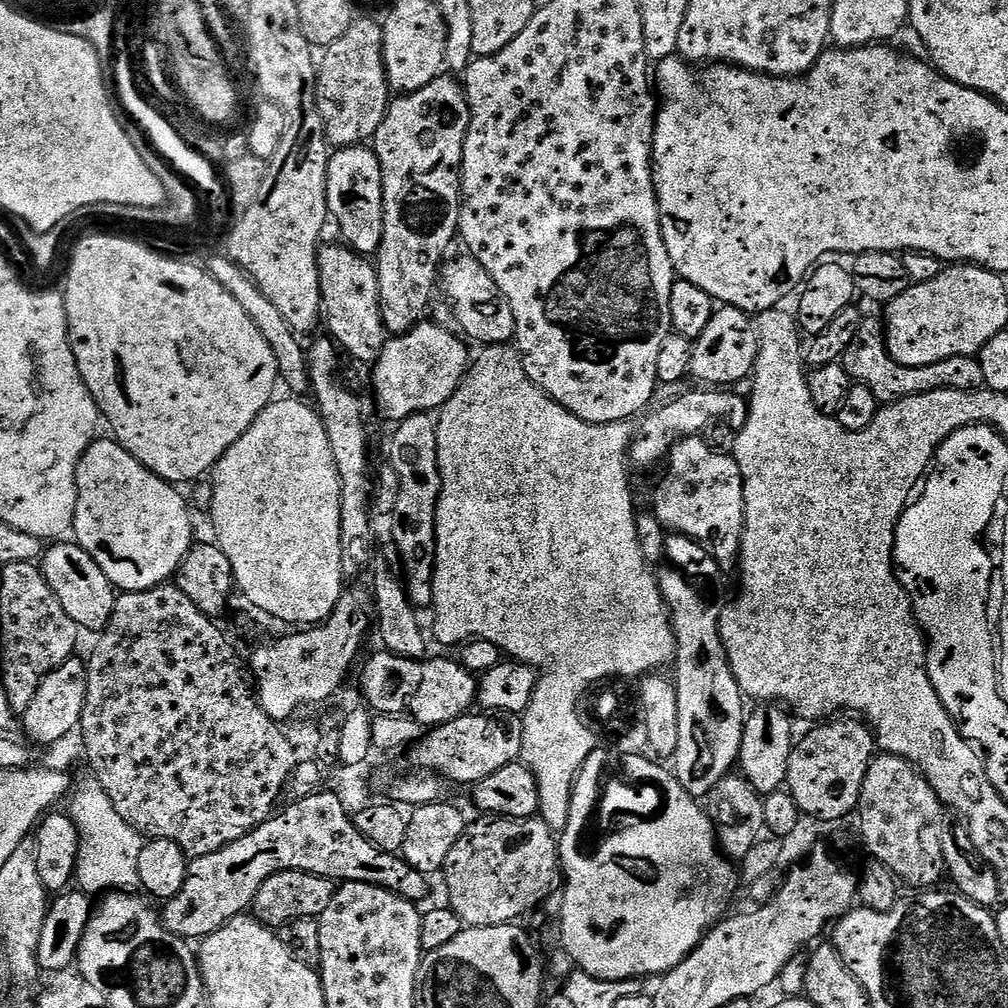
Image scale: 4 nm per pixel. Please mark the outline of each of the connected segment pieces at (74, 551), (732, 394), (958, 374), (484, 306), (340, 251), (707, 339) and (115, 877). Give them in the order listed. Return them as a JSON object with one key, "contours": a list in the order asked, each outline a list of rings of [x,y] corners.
{"contours":[[[[75,542],[53,543],[44,553],[40,569],[47,579],[47,584],[54,590],[55,596],[66,610],[66,614],[79,627],[93,634],[104,631],[113,616],[118,595],[117,589],[106,577],[98,562],[91,558],[83,547]]],[[[736,390],[704,391],[708,392],[688,392],[685,396],[680,396],[677,400],[662,405],[661,408],[653,407],[639,421],[630,449],[630,460],[635,467],[636,464],[640,468],[654,467],[659,460],[661,463],[667,457],[668,451],[672,449],[677,440],[686,436],[700,436],[717,422],[725,420],[726,424],[735,430],[744,427],[748,417],[748,400],[745,397],[740,397]]],[[[880,318],[864,319],[858,334],[854,334],[854,342],[850,342],[850,346],[844,352],[842,363],[851,380],[869,388],[874,398],[884,406],[897,404],[900,400],[934,390],[979,392],[984,388],[982,366],[976,356],[946,358],[942,362],[921,368],[911,368],[894,362],[894,358],[888,353],[888,344],[884,340],[884,322]]],[[[461,254],[457,260],[445,259],[440,269],[438,284],[442,292],[444,288],[445,298],[452,303],[452,316],[457,324],[455,327],[469,341],[477,340],[477,345],[480,346],[512,344],[515,341],[514,310],[510,310],[510,302],[506,302],[502,290],[498,290],[498,282],[490,278],[488,271],[473,256]]],[[[343,242],[325,243],[318,252],[320,302],[326,328],[328,324],[327,333],[344,352],[348,351],[365,366],[376,363],[376,359],[382,354],[386,339],[376,270],[377,265],[371,259],[359,256]]],[[[720,306],[715,309],[706,330],[692,345],[691,375],[705,380],[708,386],[736,386],[739,380],[753,375],[760,359],[761,333],[752,325],[753,317],[747,312]]],[[[94,778],[88,781],[71,797],[70,815],[76,822],[80,835],[80,849],[76,863],[75,883],[79,891],[87,894],[107,894],[110,892],[127,892],[140,888],[138,874],[138,858],[142,858],[146,840],[140,835],[118,810],[114,810],[114,802],[110,802],[110,794],[102,790],[102,786]]]]}

